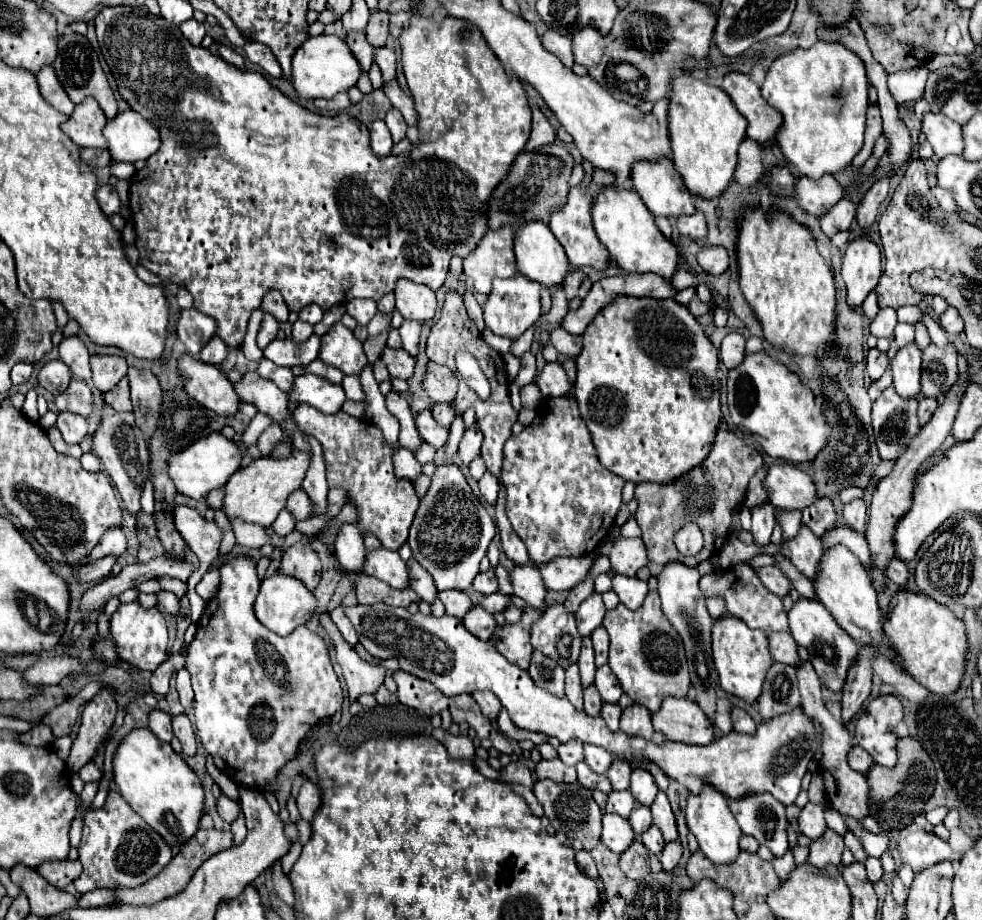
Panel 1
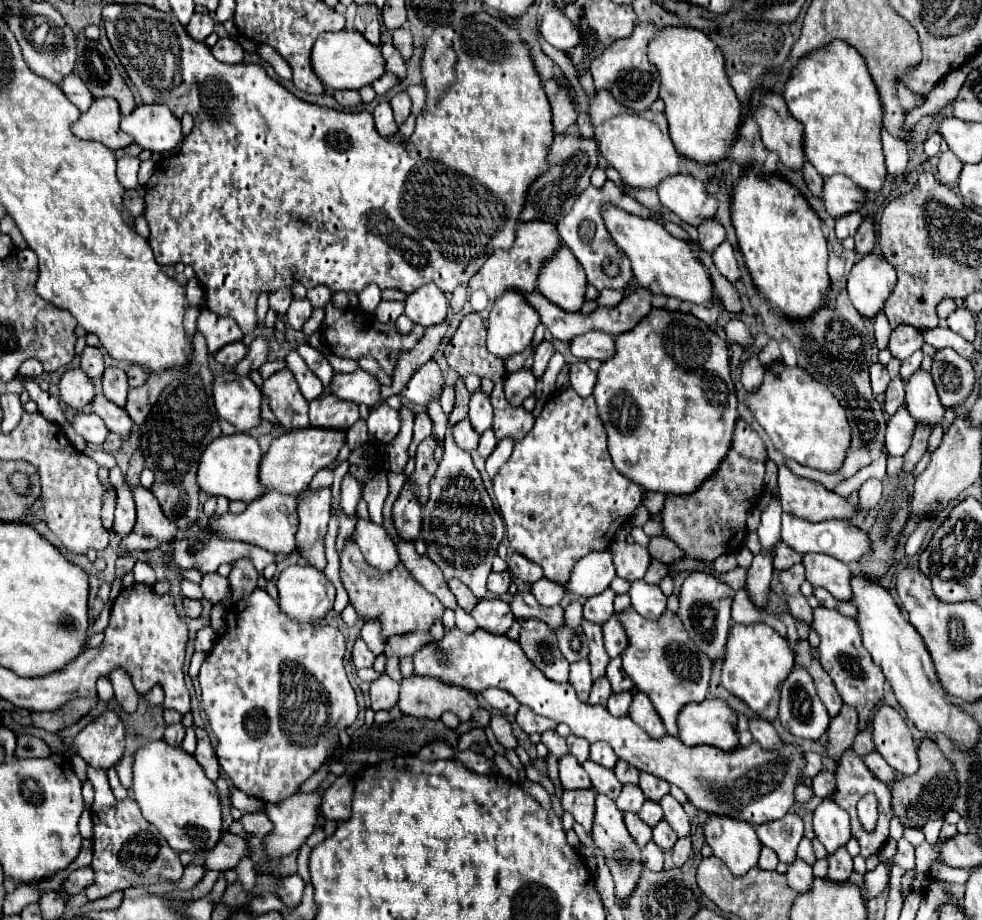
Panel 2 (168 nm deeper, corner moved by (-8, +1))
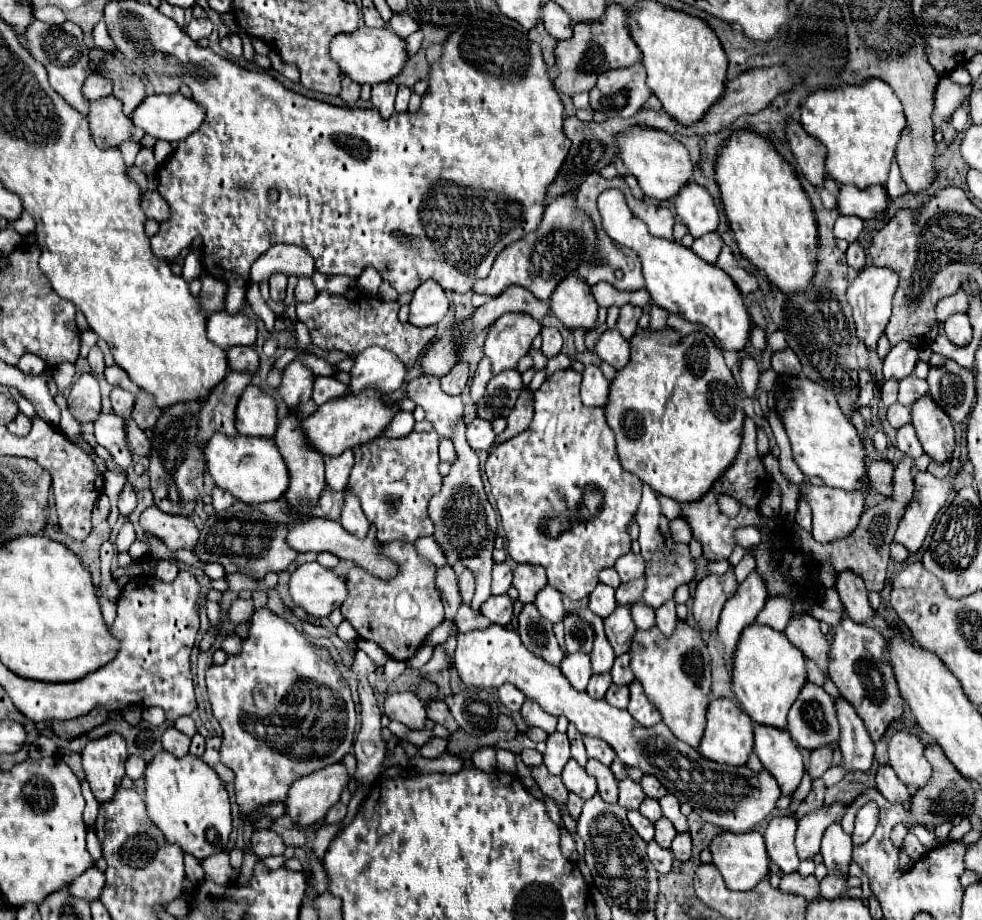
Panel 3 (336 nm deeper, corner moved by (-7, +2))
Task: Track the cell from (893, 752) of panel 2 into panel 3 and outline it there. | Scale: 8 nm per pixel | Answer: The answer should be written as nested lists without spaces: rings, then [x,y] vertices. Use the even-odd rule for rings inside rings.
[[[896,732],[888,744],[890,766],[898,774],[900,782],[910,788],[910,792],[920,790],[932,776],[932,766],[924,758],[924,744],[918,736],[910,732]]]

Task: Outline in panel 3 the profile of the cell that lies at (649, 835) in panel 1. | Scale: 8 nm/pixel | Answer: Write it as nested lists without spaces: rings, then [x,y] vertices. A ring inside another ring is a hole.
[[[660,818],[656,824],[656,842],[658,842],[658,846],[662,846],[662,848],[670,848],[670,844],[672,844],[672,840],[674,840],[674,836],[676,836],[676,830],[674,830],[674,826],[670,824],[670,820],[666,820],[666,818]]]

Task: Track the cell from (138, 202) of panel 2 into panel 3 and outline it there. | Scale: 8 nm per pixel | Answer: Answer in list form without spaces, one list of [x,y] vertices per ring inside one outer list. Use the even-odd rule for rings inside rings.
[[[146,192],[142,198],[142,208],[148,218],[164,222],[170,218],[170,206],[158,192]]]

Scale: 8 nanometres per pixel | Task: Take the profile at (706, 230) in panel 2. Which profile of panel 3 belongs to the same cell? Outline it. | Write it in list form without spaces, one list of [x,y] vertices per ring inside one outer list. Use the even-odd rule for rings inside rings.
[[[710,232],[710,234],[702,236],[702,238],[696,238],[694,244],[692,244],[692,250],[694,250],[694,254],[698,254],[708,264],[714,264],[720,250],[722,250],[722,246],[724,246],[724,242],[718,236],[718,232]]]

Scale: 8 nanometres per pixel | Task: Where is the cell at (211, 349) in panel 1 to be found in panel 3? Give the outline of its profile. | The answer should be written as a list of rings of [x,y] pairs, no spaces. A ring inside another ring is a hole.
[[[234,346],[228,350],[230,370],[234,372],[250,372],[256,374],[260,366],[260,356],[252,346]]]

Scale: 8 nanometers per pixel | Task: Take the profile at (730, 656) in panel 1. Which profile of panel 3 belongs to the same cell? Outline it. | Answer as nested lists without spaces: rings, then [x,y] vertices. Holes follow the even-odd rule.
[[[750,624],[744,628],[734,656],[732,688],[740,706],[756,724],[786,730],[786,714],[806,682],[808,674],[804,656],[794,644],[790,644],[786,634],[762,624]]]

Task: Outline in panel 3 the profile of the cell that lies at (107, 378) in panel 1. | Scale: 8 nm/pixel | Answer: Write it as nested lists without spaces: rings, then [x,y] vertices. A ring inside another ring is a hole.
[[[112,388],[112,394],[110,394],[110,400],[112,400],[112,408],[118,416],[122,418],[130,418],[132,414],[132,408],[134,408],[134,402],[136,402],[136,396],[122,390],[122,388]]]

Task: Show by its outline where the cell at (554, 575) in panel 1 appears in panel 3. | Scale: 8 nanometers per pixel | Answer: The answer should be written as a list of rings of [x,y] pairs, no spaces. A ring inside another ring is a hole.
[[[606,568],[606,570],[600,572],[600,582],[608,584],[612,588],[618,588],[620,586],[620,576],[618,576],[618,572],[614,568]]]

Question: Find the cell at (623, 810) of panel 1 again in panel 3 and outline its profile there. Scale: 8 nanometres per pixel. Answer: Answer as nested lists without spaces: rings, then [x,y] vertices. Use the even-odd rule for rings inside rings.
[[[624,778],[620,780],[620,800],[618,804],[624,806],[624,808],[632,808],[632,810],[638,810],[638,806],[642,804],[644,800],[644,792],[642,792],[642,786],[630,778]]]

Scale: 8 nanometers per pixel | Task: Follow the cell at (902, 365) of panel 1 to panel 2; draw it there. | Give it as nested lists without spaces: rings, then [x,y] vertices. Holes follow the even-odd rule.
[[[917,369],[909,381],[905,383],[905,405],[909,409],[909,413],[917,419],[917,423],[923,425],[937,425],[945,413],[945,407],[941,405],[935,385],[933,385],[933,377],[929,371],[925,369]]]

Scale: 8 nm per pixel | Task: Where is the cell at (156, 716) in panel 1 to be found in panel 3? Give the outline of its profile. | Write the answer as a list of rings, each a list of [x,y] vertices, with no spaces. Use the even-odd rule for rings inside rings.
[[[174,726],[166,728],[164,734],[162,734],[162,748],[166,752],[170,752],[172,756],[176,758],[182,758],[188,754],[190,750],[190,738],[188,736],[182,736]]]

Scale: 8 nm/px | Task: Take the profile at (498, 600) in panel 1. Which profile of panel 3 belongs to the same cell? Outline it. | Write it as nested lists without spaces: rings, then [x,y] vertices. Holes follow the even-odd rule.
[[[586,608],[586,610],[578,610],[578,616],[586,618],[586,620],[592,624],[592,628],[594,628],[594,648],[592,648],[592,652],[590,652],[592,670],[594,670],[596,674],[600,674],[600,672],[610,672],[612,662],[614,662],[616,656],[614,656],[614,650],[612,650],[606,634],[604,634],[602,618],[596,616],[594,612],[590,612],[588,608]]]

